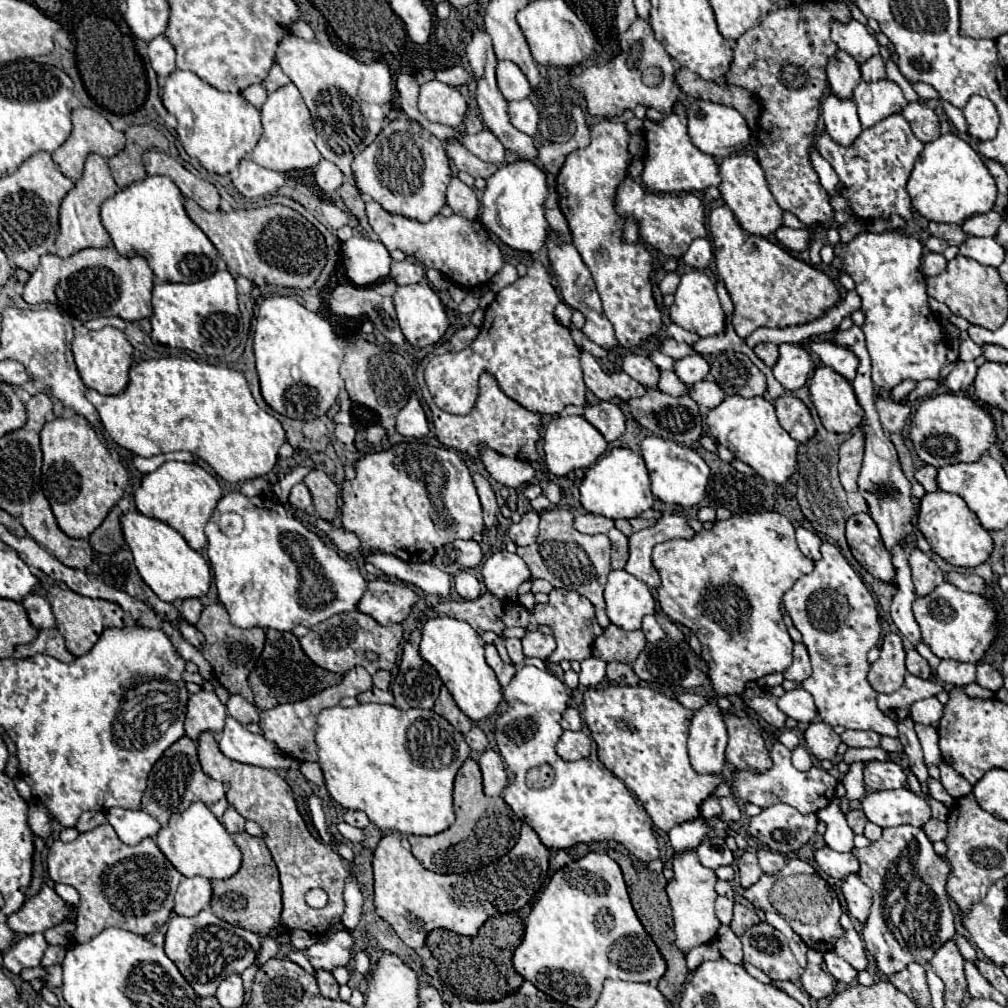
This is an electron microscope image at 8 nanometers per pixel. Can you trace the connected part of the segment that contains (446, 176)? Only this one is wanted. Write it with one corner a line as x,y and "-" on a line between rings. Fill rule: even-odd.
392,120
376,140
354,158
352,172
358,190
390,214
428,222
446,204
444,194
450,182
450,164
444,144
414,120

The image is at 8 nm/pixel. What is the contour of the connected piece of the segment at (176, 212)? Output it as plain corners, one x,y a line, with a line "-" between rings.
148,176
102,204
102,224
120,256
144,256
162,282
198,282
216,272
218,252
190,222
182,202
180,188
168,176

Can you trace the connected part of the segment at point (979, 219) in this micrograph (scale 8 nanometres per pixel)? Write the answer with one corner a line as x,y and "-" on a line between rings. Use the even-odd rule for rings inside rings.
990,210
986,214
978,214
978,216
972,216
972,218
964,220
962,230
968,236
994,236
998,232
1000,222
1002,222
1002,216
994,210

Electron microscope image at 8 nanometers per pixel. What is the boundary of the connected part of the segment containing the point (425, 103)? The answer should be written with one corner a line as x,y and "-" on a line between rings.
432,80
420,86
418,110
430,120
450,128
458,128
466,116
466,100
458,88

